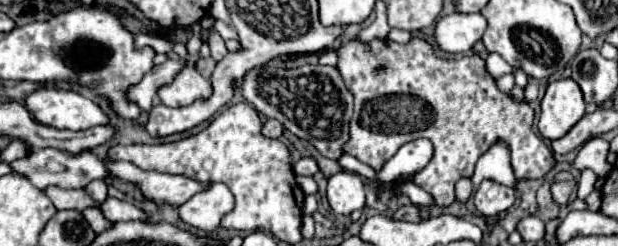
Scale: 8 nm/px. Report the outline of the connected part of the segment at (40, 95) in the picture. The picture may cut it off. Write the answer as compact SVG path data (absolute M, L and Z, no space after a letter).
M40 86L28 94L24 102L36 122L52 128L66 128L76 132L110 122L96 102L74 90Z

